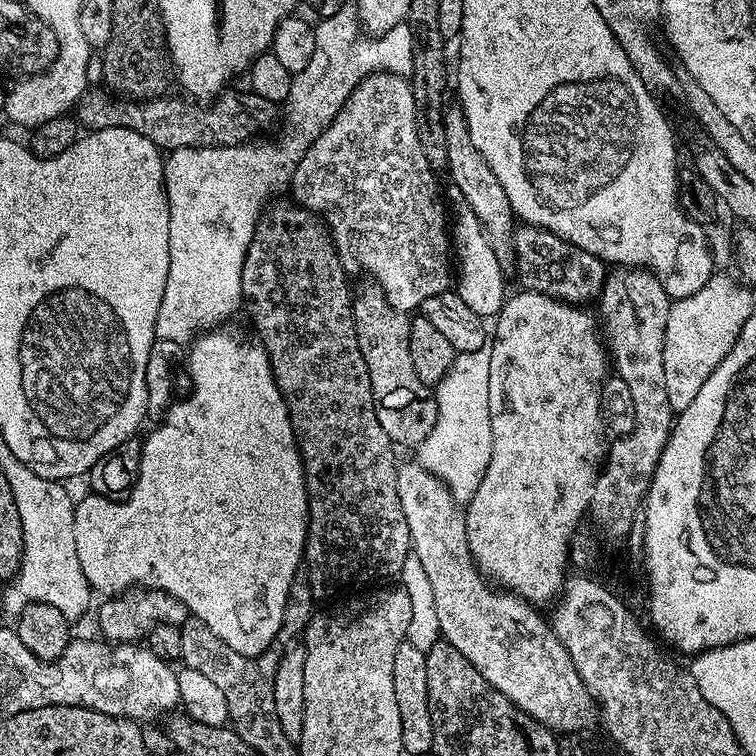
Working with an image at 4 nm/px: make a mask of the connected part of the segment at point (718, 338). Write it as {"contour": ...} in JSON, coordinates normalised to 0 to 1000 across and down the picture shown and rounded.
{"contour":[[[947,360],[935,370],[934,378],[922,388],[889,402],[886,415],[881,421],[881,442],[878,443],[878,493],[881,495],[881,521],[890,546],[897,548],[907,542],[907,537],[918,532],[923,516],[929,516],[929,505],[934,505],[934,500],[944,495],[950,479],[960,474],[981,431],[989,425],[991,418],[996,417],[995,392],[988,384],[992,385],[975,369],[964,370],[960,364]]]}

